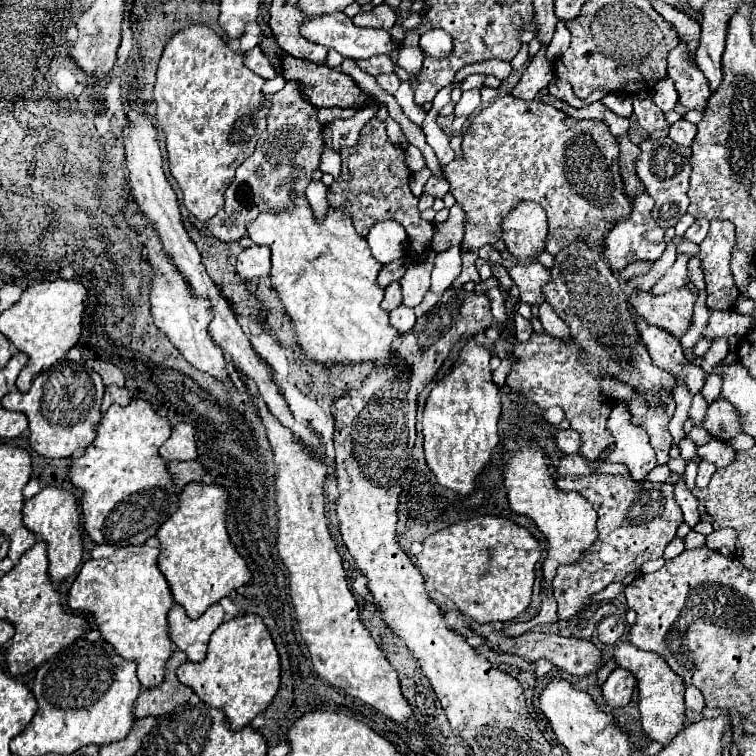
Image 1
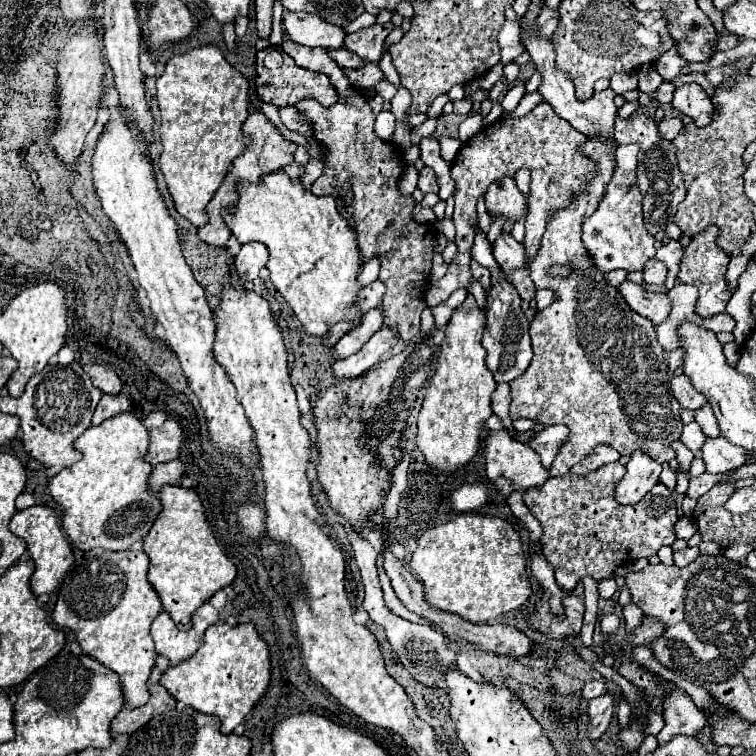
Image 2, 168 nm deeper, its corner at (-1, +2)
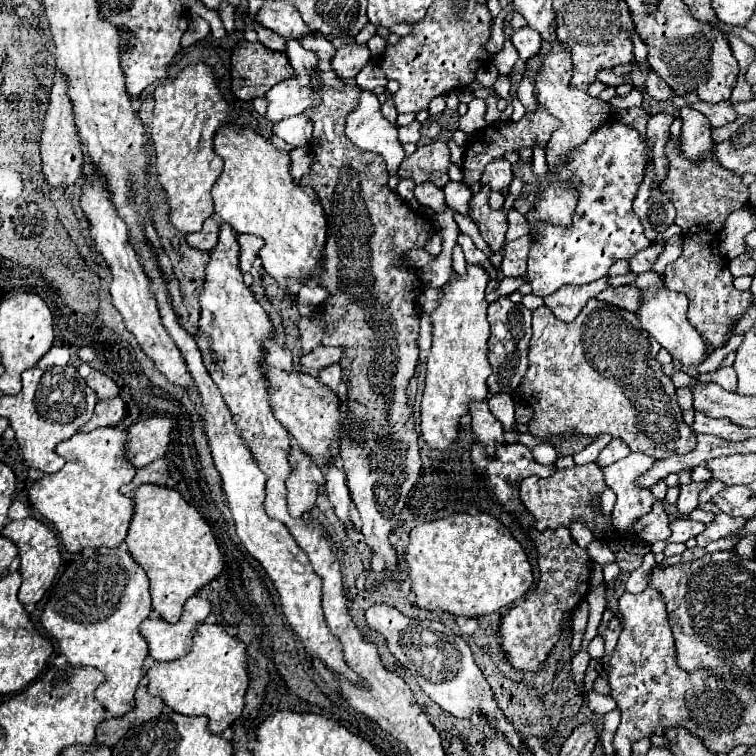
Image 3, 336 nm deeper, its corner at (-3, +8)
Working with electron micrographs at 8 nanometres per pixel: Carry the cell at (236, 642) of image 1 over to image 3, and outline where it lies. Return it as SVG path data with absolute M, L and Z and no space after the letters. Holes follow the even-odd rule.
M201 624L193 636L193 648L189 654L175 658L171 662L155 662L149 668L149 684L147 690L153 696L165 700L171 694L183 694L189 700L177 702L169 700L167 704L185 716L205 716L209 720L209 732L221 734L227 726L231 726L243 710L245 690L249 686L249 670L247 670L247 652L245 644L229 636L227 630L219 624ZM169 686L179 686L181 690L171 690Z

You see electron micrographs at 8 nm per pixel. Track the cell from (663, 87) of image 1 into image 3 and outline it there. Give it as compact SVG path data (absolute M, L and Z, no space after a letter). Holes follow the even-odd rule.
M649 72L649 74L647 74L645 92L647 92L651 98L655 98L655 100L667 100L667 98L671 98L669 86L667 86L663 80L659 80L659 78L655 76L655 72Z

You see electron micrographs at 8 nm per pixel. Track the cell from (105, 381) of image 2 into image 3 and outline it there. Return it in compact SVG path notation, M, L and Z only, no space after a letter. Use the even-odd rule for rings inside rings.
M91 370L91 374L85 378L85 382L97 394L99 400L109 400L109 398L115 398L119 394L117 384L99 370Z

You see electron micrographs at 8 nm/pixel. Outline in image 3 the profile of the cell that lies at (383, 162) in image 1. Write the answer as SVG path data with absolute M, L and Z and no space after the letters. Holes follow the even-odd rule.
M319 70L321 76L321 98L323 102L311 110L305 110L305 116L313 120L313 138L309 148L313 152L313 164L309 174L305 174L299 184L311 186L319 202L325 210L329 222L329 238L325 242L325 258L321 258L321 274L315 282L327 288L329 296L321 304L323 312L323 346L341 346L345 354L341 356L339 364L343 366L343 382L347 384L347 418L343 424L341 436L341 462L347 474L347 486L353 498L353 504L361 518L361 534L365 542L373 548L375 556L379 556L389 570L397 570L397 554L389 544L391 530L399 524L399 514L407 502L407 494L419 478L421 472L421 458L417 446L417 432L415 432L415 418L413 410L407 404L407 386L417 368L417 336L419 336L419 312L415 306L417 292L423 292L423 284L417 278L415 270L399 270L395 268L395 260L401 260L403 254L411 248L423 248L425 242L435 234L433 224L417 216L405 202L393 194L387 186L389 174L383 158L373 152L359 150L347 136L345 136L345 116L357 106L359 100L359 86L353 82L339 80L333 70ZM349 428L359 428L361 440L357 442Z

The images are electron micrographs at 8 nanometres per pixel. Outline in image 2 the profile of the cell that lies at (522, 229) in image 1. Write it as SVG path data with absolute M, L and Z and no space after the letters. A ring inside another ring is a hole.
M505 176L489 186L485 194L485 206L491 216L503 216L505 220L517 222L527 210L527 200L519 192L515 180Z

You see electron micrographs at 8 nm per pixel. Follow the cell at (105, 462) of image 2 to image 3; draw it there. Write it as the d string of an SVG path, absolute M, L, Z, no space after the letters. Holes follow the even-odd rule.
M119 428L77 432L55 446L55 452L65 458L63 470L45 474L31 486L31 508L39 510L53 524L67 552L81 552L85 546L115 548L125 540L133 516L133 500L123 496L119 488L135 476L135 468L125 458L125 440L127 432Z

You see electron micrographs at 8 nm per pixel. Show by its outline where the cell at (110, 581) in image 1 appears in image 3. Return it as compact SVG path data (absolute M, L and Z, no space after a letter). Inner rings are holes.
M125 548L81 552L57 578L43 610L41 626L57 644L57 652L67 656L73 668L93 666L103 672L105 680L95 690L95 698L113 718L133 710L133 694L143 676L143 660L147 656L147 642L139 634L139 624L149 612L147 574Z

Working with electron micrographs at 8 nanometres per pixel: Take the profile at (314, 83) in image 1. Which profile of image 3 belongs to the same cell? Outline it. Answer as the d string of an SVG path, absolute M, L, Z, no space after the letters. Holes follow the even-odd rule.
M239 40L231 54L231 90L239 100L253 100L257 96L265 96L277 82L287 80L293 70L283 52L273 52L261 42Z

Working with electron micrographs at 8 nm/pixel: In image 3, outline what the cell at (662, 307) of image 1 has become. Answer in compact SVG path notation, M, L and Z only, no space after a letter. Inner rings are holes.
M619 286L619 288L605 288L597 294L597 300L619 306L623 310L635 312L639 308L639 288L635 286Z

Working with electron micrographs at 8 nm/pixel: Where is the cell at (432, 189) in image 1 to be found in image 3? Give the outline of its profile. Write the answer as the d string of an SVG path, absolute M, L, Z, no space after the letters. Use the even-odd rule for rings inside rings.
M437 140L427 146L419 146L411 156L407 156L397 170L397 176L411 178L415 184L433 182L435 186L443 188L449 182L449 166L449 148L445 142Z

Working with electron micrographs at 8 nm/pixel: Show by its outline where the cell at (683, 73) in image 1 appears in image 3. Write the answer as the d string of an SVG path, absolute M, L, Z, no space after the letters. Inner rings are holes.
M683 106L679 116L683 122L683 126L681 126L681 150L689 162L699 164L713 150L711 124L701 112L691 110L689 106Z

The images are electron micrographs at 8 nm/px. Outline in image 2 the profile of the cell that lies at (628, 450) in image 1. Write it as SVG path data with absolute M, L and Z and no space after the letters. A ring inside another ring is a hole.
M635 450L625 468L627 472L615 488L615 498L621 504L635 504L659 482L661 464L647 456L645 452Z

